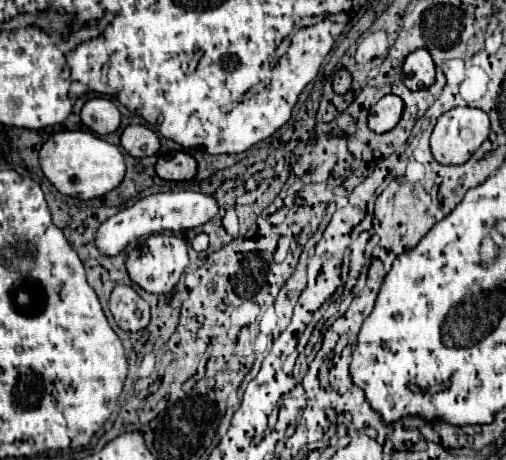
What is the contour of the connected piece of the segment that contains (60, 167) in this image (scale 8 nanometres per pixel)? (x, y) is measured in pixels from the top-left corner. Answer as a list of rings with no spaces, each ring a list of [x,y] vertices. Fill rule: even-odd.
[[[65,130],[53,134],[39,150],[39,164],[45,178],[65,196],[89,200],[117,188],[125,176],[125,160],[117,146],[101,140],[93,132]]]

